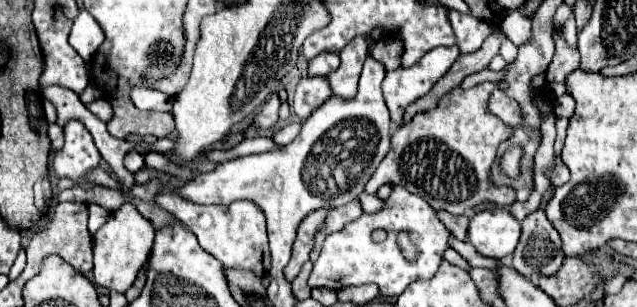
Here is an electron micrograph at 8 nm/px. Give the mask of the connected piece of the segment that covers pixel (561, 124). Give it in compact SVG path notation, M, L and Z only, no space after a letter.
M556 119L556 129L558 129L558 135L556 135L556 143L554 143L554 151L556 151L556 155L560 157L560 153L562 153L562 147L564 147L564 139L566 139L566 129L568 129L568 119Z

